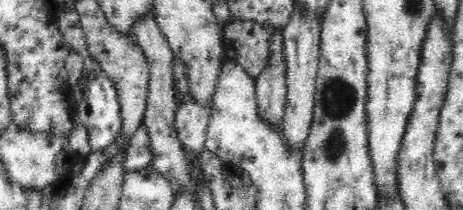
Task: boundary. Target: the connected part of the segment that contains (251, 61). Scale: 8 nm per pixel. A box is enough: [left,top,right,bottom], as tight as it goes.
[221,20,270,79]

